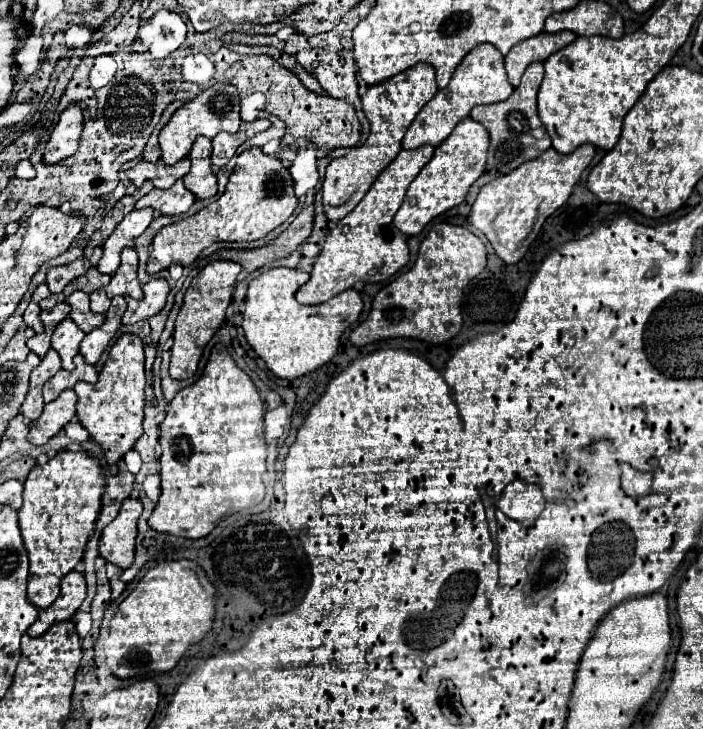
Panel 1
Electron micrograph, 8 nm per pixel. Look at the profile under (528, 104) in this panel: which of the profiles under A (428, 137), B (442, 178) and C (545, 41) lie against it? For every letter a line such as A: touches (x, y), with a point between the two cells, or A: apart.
A: touches (492, 103)
B: touches (488, 137)
C: touches (525, 70)

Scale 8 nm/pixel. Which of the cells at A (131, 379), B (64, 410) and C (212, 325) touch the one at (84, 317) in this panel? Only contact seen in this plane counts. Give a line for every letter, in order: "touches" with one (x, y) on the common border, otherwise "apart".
A: apart
B: apart
C: apart

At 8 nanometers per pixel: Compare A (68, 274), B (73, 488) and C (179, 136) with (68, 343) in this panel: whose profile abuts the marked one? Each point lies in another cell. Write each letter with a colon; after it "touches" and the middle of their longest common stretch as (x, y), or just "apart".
A: apart
B: apart
C: apart

